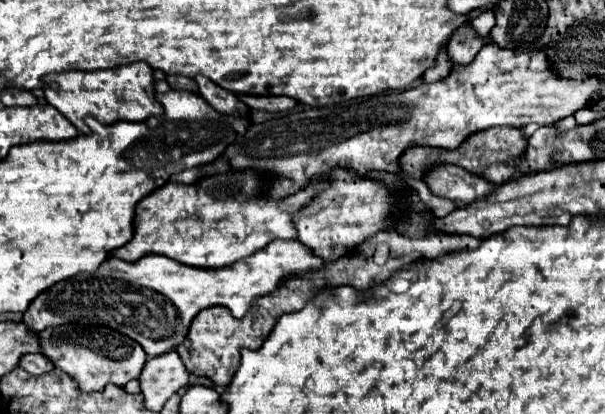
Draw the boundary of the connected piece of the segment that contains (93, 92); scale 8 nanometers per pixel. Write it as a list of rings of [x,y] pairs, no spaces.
[[[126,63],[126,67],[106,69],[106,71],[62,71],[44,75],[44,97],[56,107],[66,119],[76,125],[82,135],[90,133],[90,127],[84,119],[90,115],[104,125],[130,121],[142,123],[148,117],[162,115],[162,105],[156,99],[152,67],[146,63]]]

